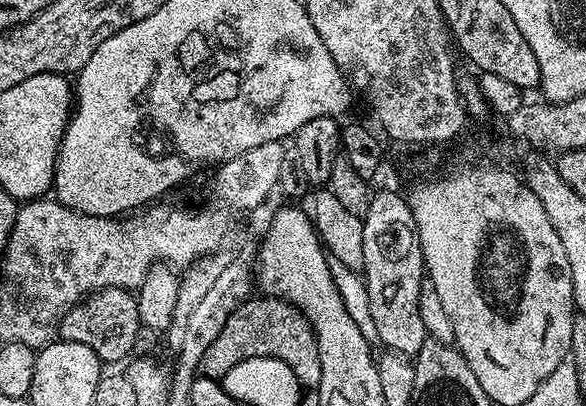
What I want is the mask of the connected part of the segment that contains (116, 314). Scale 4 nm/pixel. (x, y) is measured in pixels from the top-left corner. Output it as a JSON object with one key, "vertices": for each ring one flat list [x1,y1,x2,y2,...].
{"vertices":[[119,287,98,289,88,294,72,306,72,340,91,347,91,351,95,351,95,355,102,363,121,360,124,362,133,353,131,351,137,341,137,332,142,332,143,329,140,311,137,310,137,300,130,290]]}

